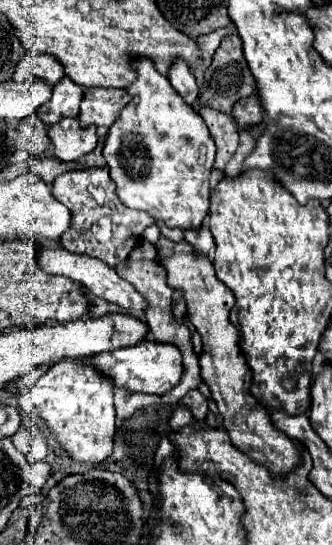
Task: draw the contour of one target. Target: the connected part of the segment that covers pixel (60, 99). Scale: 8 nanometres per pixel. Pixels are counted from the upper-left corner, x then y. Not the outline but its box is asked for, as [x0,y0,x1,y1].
[40,79,84,127]

